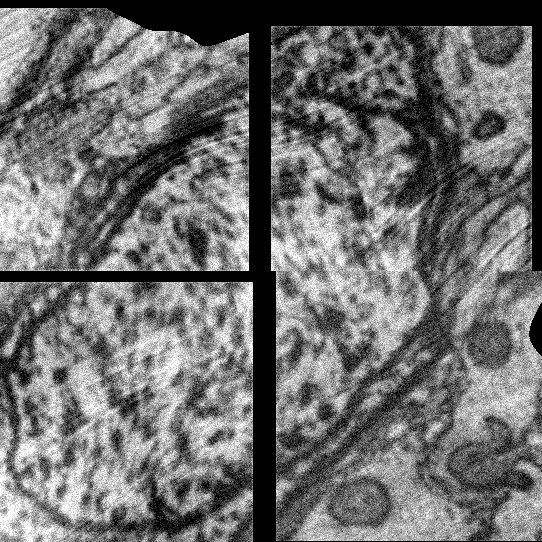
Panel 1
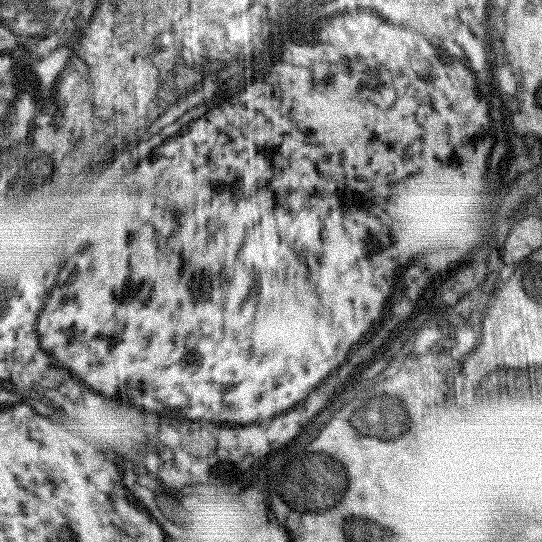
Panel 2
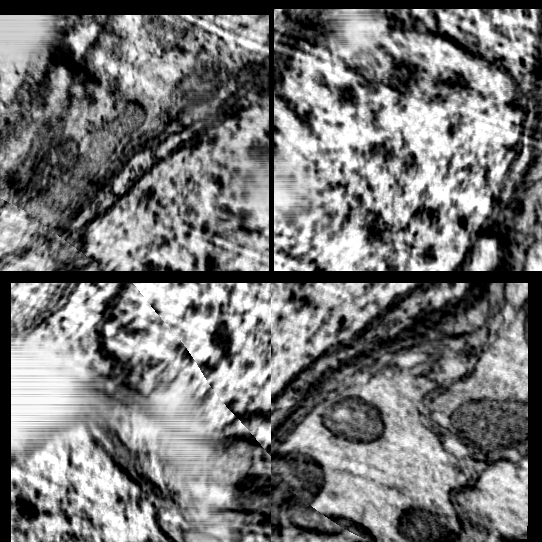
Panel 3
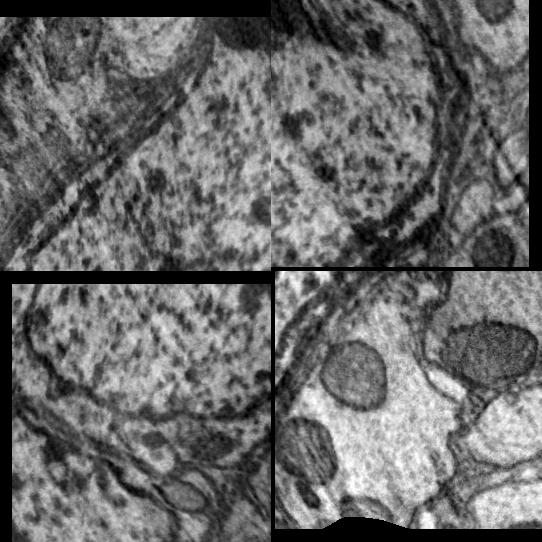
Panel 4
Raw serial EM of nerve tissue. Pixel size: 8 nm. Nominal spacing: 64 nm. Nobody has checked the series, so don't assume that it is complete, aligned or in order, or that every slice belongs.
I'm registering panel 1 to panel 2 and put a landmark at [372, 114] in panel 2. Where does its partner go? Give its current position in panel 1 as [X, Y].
[302, 236]

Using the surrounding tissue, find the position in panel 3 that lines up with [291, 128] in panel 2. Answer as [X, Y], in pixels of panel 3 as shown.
[313, 149]

